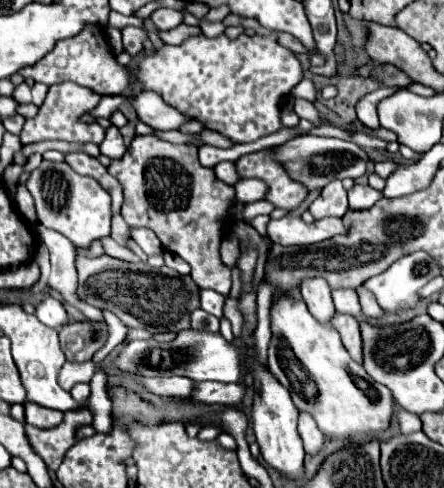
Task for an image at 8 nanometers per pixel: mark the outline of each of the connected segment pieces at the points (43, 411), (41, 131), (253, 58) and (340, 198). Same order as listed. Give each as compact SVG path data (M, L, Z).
M24 402L24 414L26 414L26 424L32 424L36 428L54 428L56 424L62 422L62 412L54 412L50 408L44 408L36 402Z
M62 82L54 84L48 90L48 96L44 104L38 108L38 114L24 122L24 130L20 134L22 146L40 142L40 140L66 140L66 142L94 143L100 145L104 140L106 130L97 123L84 123L80 117L96 108L100 102L100 96L96 92L90 92L90 88L82 88L78 84Z
M242 32L234 40L230 40L226 34L220 34L216 38L206 38L204 34L198 34L190 36L178 46L164 44L156 52L146 54L142 62L132 68L132 78L142 84L142 90L160 94L166 104L182 112L188 120L198 120L206 130L220 132L234 144L244 144L274 134L282 128L280 100L290 96L292 88L302 80L302 66L294 52L278 44L276 34L248 36Z
M332 180L328 186L324 186L314 202L308 206L308 210L316 220L326 216L344 216L344 212L348 210L348 200L342 182Z

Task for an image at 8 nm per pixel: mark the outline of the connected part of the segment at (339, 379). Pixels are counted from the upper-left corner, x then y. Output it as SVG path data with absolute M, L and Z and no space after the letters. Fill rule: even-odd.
M276 296L270 306L272 340L268 346L268 370L286 386L300 412L310 412L320 430L332 438L350 440L352 434L382 432L390 424L394 400L386 386L376 384L366 376L364 368L350 360L338 332L330 324L314 320L304 300L292 296ZM354 376L366 380L372 388L364 392L354 384Z

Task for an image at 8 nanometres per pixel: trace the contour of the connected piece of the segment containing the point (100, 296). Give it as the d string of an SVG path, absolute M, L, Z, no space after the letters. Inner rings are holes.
M104 254L100 258L76 256L76 270L76 294L80 300L100 310L110 310L128 328L146 328L152 334L164 330L182 332L190 328L190 312L200 306L198 286L194 280L190 276L180 276L168 266L152 268L144 262L130 264Z

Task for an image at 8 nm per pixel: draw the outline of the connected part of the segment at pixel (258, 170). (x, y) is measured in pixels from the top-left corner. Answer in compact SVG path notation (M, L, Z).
M272 148L242 156L238 162L238 174L242 178L260 178L268 184L268 202L276 208L296 210L306 198L306 188L302 184L290 180L286 170L272 158Z

